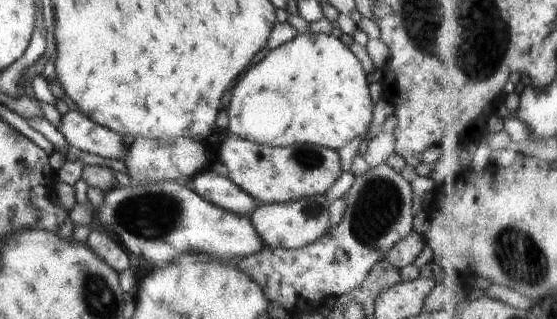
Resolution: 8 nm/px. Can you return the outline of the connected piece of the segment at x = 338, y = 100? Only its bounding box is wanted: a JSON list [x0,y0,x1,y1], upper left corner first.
[223,33,373,150]

